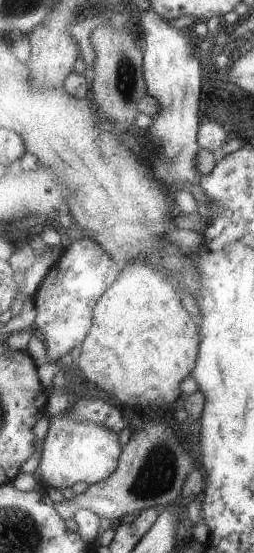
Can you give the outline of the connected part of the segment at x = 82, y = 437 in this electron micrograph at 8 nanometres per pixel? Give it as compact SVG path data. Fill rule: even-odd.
M70 408L61 415L50 417L50 430L44 441L42 463L36 477L42 487L49 488L71 488L81 482L88 486L98 484L118 469L122 453L116 431L104 425L78 421L74 417L74 409Z

